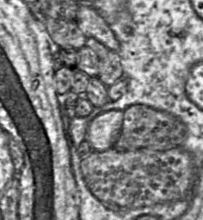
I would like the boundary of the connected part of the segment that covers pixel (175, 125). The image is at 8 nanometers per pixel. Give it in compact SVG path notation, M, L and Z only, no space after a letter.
M134 104L123 111L122 128L113 148L121 152L139 149L166 151L181 146L186 136L187 128L176 116Z

